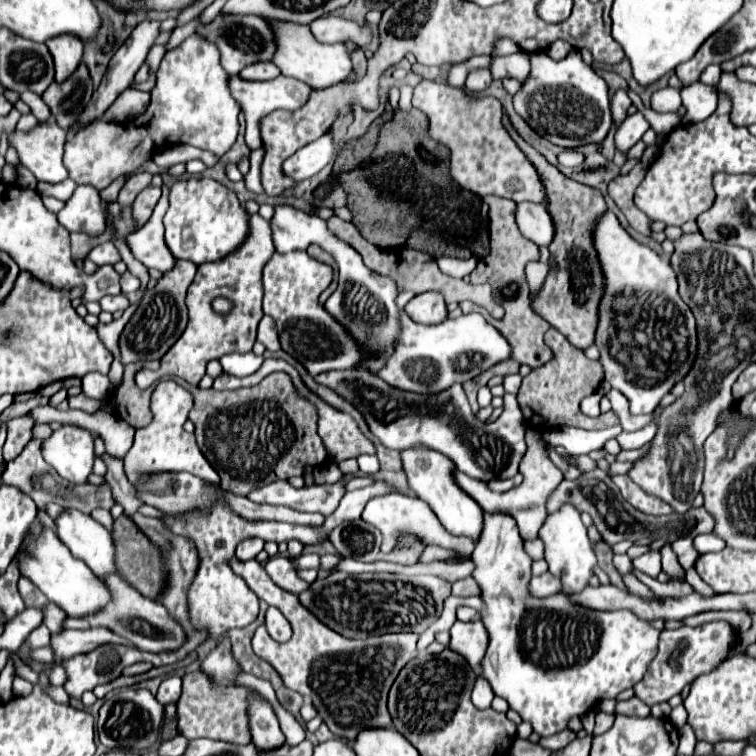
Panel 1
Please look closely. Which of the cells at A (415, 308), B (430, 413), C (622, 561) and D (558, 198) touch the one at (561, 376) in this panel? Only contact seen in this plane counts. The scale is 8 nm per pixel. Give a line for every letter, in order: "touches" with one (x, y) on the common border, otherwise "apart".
A: apart
B: touches (517, 399)
C: apart
D: touches (567, 338)

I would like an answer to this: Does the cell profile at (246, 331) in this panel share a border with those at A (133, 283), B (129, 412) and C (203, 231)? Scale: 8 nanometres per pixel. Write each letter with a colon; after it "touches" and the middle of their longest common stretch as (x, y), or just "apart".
A: apart
B: touches (137, 372)
C: touches (232, 251)

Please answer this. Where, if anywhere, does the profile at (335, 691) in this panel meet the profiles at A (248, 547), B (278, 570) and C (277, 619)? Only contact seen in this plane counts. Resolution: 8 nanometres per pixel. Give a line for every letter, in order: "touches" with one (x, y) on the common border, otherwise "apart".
A: touches (243, 560)
B: touches (277, 584)
C: touches (287, 621)

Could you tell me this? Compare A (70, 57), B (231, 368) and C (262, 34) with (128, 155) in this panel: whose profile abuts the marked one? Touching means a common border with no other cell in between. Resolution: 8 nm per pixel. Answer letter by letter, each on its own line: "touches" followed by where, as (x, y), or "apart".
A: apart
B: apart
C: touches (210, 42)

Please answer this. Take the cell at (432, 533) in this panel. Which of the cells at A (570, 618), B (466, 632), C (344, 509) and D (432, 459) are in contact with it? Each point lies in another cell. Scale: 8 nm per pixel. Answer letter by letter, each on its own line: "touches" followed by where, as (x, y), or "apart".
A: touches (474, 548)
B: apart
C: touches (374, 497)
D: touches (441, 522)

